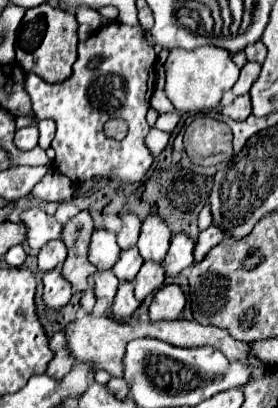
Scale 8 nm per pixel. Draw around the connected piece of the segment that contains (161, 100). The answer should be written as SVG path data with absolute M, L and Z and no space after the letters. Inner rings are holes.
M156 89L150 99L150 106L158 113L168 113L175 110L170 100L166 97L163 90Z

